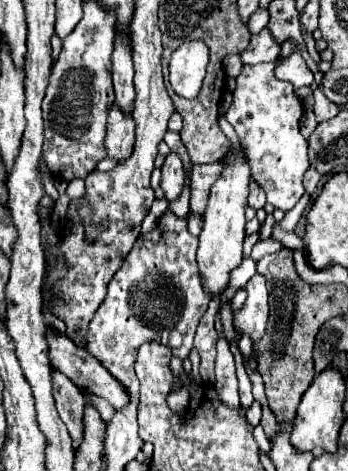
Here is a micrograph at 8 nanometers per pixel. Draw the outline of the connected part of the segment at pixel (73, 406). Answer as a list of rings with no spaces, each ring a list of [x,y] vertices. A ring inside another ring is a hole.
[[[52,372],[52,386],[54,386],[54,400],[58,414],[62,416],[62,422],[66,424],[70,436],[72,436],[72,446],[74,450],[82,442],[82,414],[86,400],[80,392],[80,388],[62,372]]]

